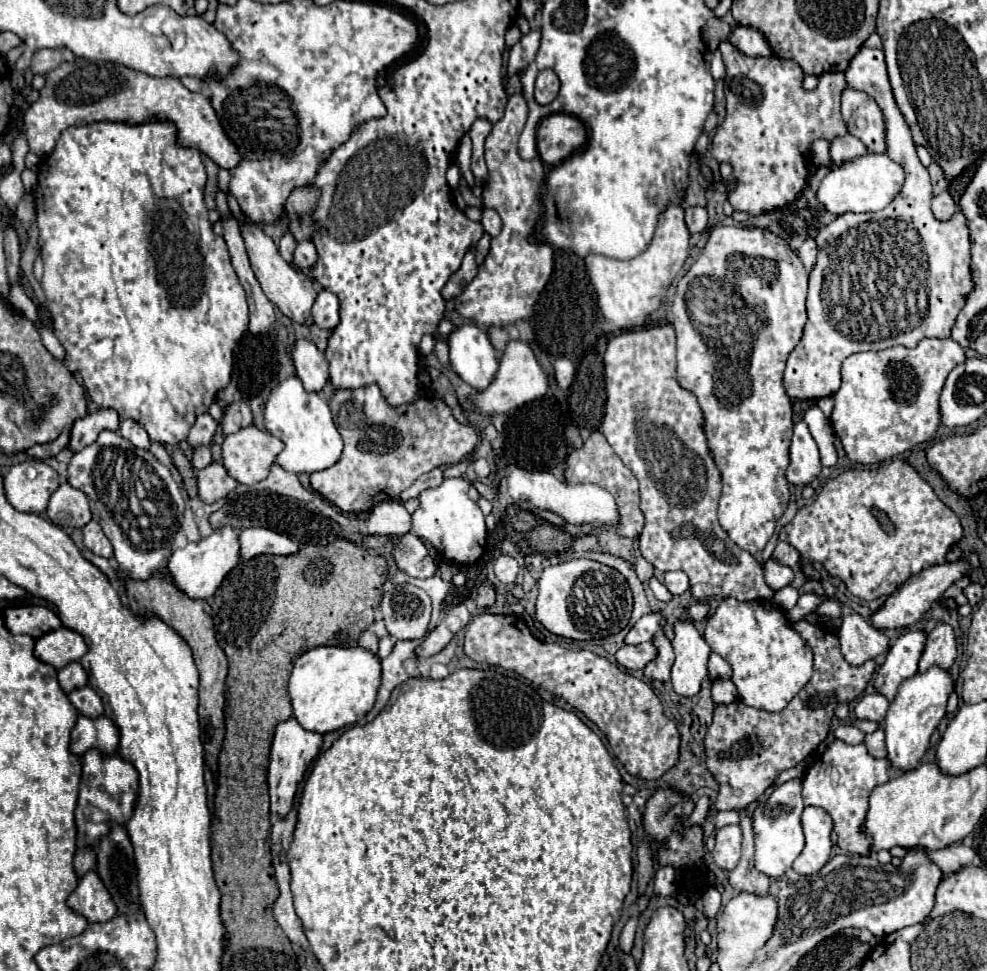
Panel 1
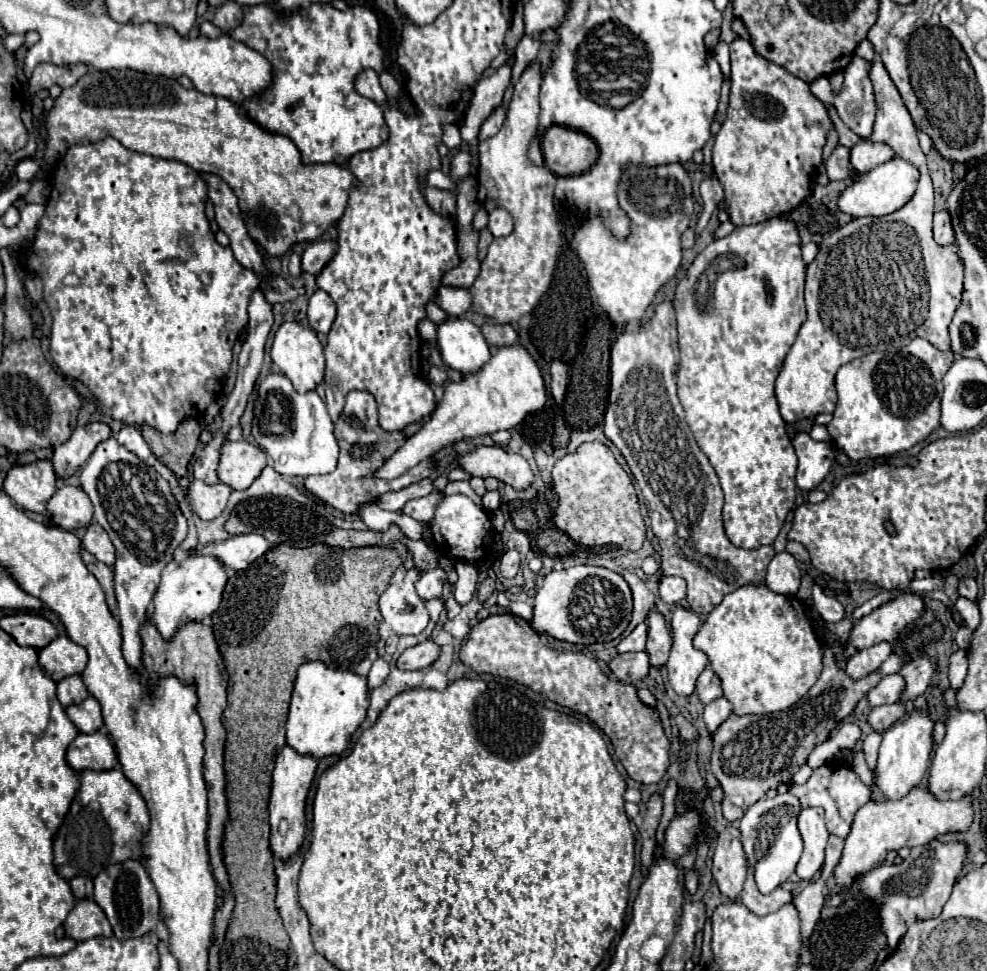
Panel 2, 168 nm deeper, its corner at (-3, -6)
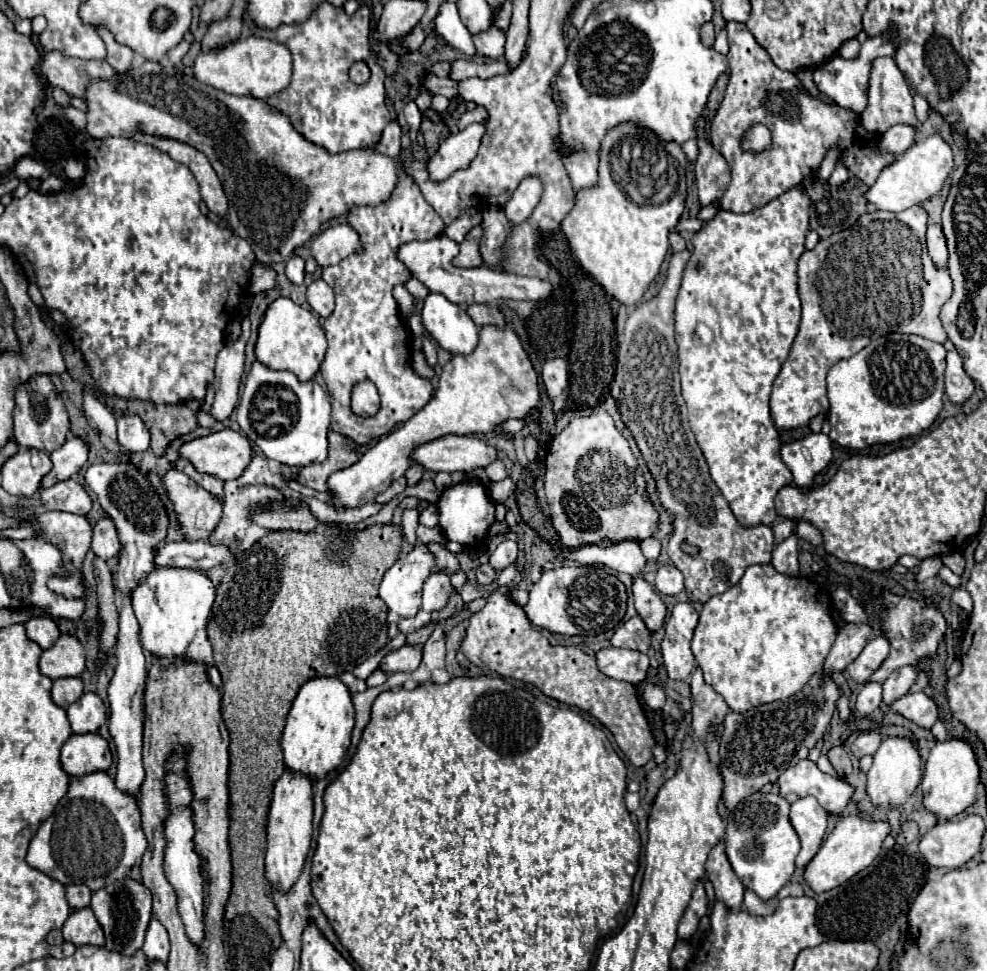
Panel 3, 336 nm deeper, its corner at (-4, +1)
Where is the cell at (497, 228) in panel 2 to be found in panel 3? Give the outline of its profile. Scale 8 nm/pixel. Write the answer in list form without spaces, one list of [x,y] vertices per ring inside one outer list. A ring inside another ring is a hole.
[[[525,177],[517,191],[513,193],[511,201],[505,205],[505,215],[511,223],[523,223],[531,217],[533,209],[537,207],[543,193],[543,185],[539,177]]]

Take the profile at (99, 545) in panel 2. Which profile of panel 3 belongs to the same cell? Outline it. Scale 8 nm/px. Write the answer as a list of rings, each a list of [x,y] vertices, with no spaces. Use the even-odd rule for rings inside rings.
[[[109,517],[95,523],[91,549],[103,561],[109,561],[119,553],[121,543],[119,543],[119,537],[117,537],[117,529],[115,529],[115,525],[113,525],[113,521]]]

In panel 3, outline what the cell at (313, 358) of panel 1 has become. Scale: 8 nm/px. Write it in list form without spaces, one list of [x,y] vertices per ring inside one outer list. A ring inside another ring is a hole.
[[[285,297],[275,299],[267,307],[255,343],[255,357],[259,363],[275,371],[291,371],[293,375],[297,375],[299,381],[309,381],[319,371],[325,351],[327,351],[325,331],[319,325],[319,319],[313,311],[307,311]]]

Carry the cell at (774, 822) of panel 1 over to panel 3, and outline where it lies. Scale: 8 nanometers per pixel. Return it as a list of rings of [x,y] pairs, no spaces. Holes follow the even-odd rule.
[[[753,793],[727,813],[725,831],[727,859],[745,889],[757,893],[763,901],[773,899],[789,883],[799,853],[799,837],[789,823],[789,803],[775,793]]]

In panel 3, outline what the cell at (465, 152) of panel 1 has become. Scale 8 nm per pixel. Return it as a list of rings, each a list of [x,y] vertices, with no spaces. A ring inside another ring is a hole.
[[[473,227],[463,243],[459,245],[459,255],[453,259],[453,265],[455,267],[481,267],[483,265],[483,259],[481,259],[481,253],[479,253],[479,239],[481,239],[481,227]]]

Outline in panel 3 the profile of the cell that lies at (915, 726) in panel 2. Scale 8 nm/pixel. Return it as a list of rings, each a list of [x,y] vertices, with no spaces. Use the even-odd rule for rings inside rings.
[[[889,737],[881,743],[879,751],[873,755],[873,765],[867,771],[867,797],[877,809],[893,809],[903,805],[921,781],[921,757],[919,749],[907,737]]]

